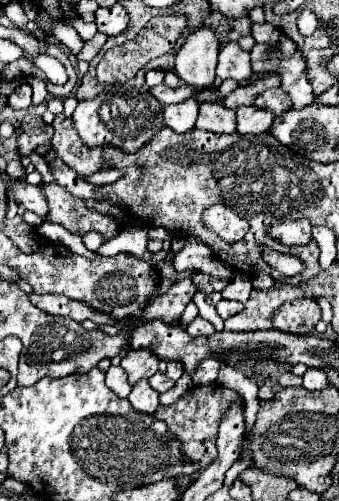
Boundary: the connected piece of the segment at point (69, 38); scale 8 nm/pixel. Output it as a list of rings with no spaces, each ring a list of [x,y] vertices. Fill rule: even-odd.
[[[58,23],[58,25],[52,25],[52,29],[54,29],[54,33],[52,33],[54,39],[56,39],[58,43],[66,45],[66,47],[72,51],[72,55],[76,55],[76,53],[82,49],[84,41],[80,39],[80,35],[76,33],[76,29],[74,29],[72,25]]]

